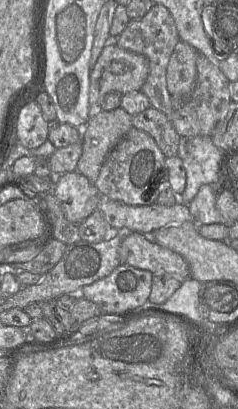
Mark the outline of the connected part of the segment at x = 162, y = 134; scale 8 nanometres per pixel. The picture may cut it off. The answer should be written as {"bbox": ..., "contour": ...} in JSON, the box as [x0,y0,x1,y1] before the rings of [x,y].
{"bbox":[132,107,180,157],"contour":[[[154,107],[132,115],[132,126],[154,138],[165,157],[178,154],[180,136],[176,132],[169,117]]]}

